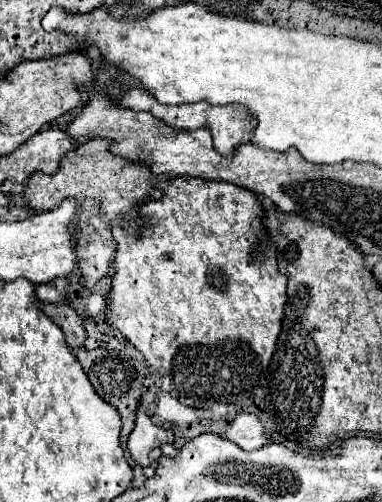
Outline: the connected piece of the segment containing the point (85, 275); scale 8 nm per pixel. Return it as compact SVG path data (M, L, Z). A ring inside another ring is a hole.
M94 138L90 142L84 142L82 146L78 146L76 150L72 150L70 154L66 154L62 158L62 164L58 168L56 174L42 174L36 172L34 176L28 178L26 188L24 188L24 202L30 210L41 213L51 210L60 205L64 198L74 198L76 200L76 218L74 218L74 230L72 230L72 248L76 252L78 258L78 272L82 276L82 284L86 288L92 288L106 272L108 266L116 254L116 242L112 242L112 224L118 222L120 214L128 210L128 202L140 202L140 198L154 198L154 192L158 192L158 176L154 176L148 166L138 164L138 162L128 162L124 158L118 158L116 154L112 154L108 150L110 142L102 140L102 138Z

